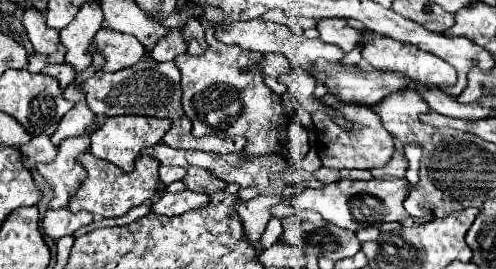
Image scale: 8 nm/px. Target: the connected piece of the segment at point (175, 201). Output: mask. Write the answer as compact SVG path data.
M181 191L181 193L161 193L161 199L157 203L151 203L151 213L157 215L181 215L185 211L197 209L207 205L209 197L203 193L193 191Z

